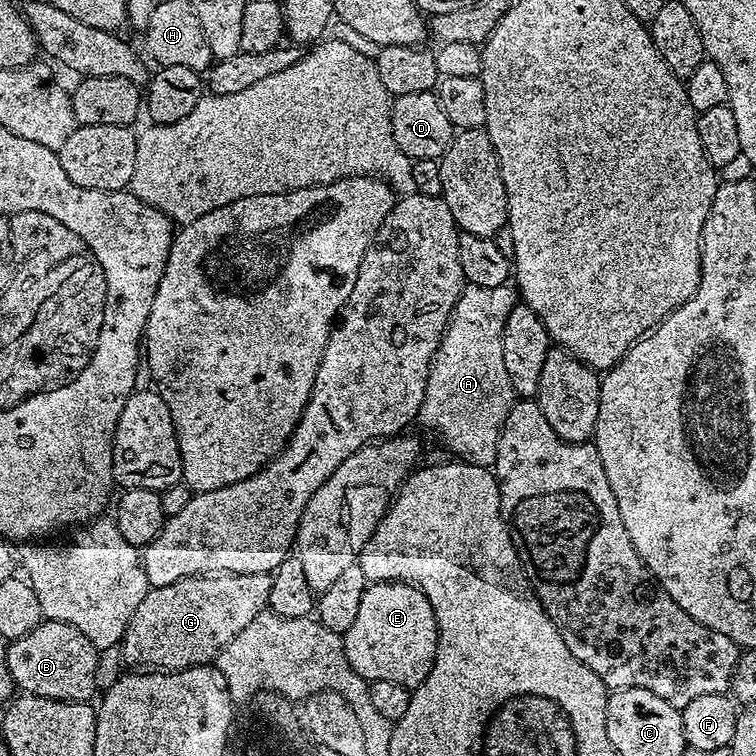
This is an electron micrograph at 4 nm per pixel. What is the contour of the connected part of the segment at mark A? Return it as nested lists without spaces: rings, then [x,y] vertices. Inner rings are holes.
[[[468,284],[461,291],[432,362],[420,407],[418,424],[440,436],[441,442],[456,455],[453,457],[480,468],[495,465],[500,429],[514,403],[506,358],[502,358],[506,320],[513,306],[514,292],[508,286],[483,288]]]

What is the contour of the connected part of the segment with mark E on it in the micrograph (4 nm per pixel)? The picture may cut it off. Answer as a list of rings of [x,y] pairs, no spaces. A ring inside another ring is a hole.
[[[372,582],[365,587],[354,626],[343,633],[342,655],[369,682],[396,682],[415,690],[426,682],[436,661],[440,631],[436,614],[420,588],[403,582]]]

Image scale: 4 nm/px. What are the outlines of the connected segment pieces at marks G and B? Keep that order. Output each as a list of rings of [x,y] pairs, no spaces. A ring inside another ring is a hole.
[[[222,572],[206,576],[188,576],[184,580],[179,580],[170,586],[149,588],[146,598],[142,598],[142,603],[138,605],[138,610],[134,610],[134,618],[130,618],[130,622],[128,623],[128,629],[126,630],[126,634],[122,641],[124,656],[130,663],[132,663],[132,666],[143,666],[148,670],[167,670],[169,672],[177,672],[183,668],[197,667],[200,664],[211,665],[213,661],[219,657],[220,651],[230,642],[234,642],[234,638],[238,634],[242,634],[242,630],[246,630],[246,628],[250,626],[250,622],[254,622],[254,618],[258,618],[260,612],[265,611],[271,585],[272,576],[266,572],[263,572],[262,574],[250,574],[249,576],[233,576],[231,572]]]
[[[44,620],[30,634],[8,644],[8,669],[12,683],[21,693],[51,700],[88,702],[97,695],[96,671],[101,653],[78,630],[66,622]]]

